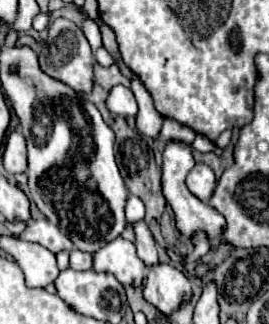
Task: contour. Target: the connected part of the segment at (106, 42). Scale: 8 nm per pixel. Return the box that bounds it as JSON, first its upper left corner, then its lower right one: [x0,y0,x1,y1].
[95,19,117,57]

